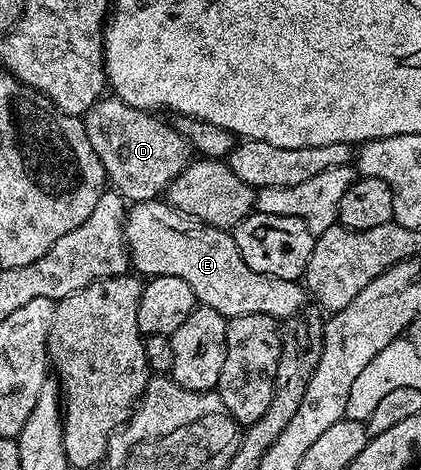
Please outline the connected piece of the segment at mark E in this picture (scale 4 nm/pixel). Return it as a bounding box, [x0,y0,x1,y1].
[125,199,307,322]

